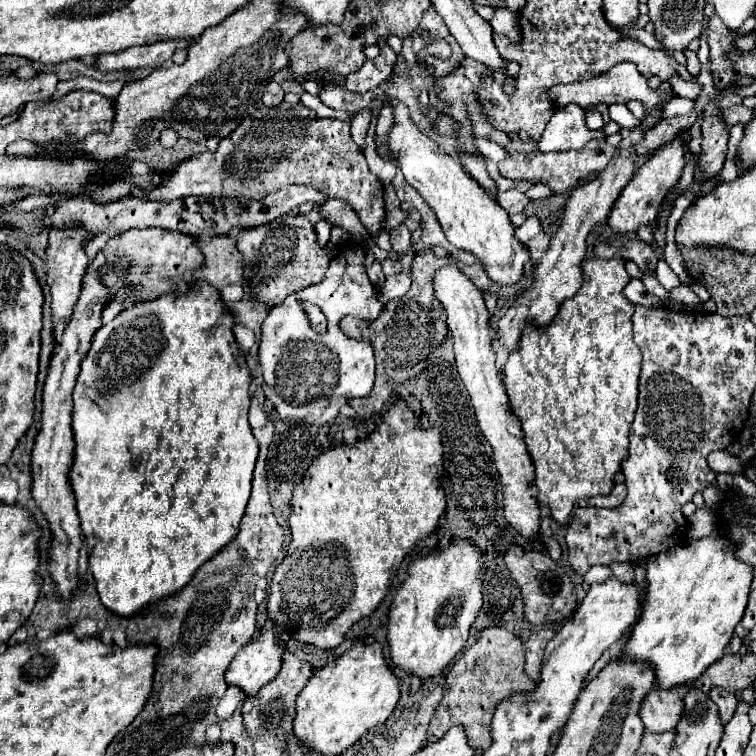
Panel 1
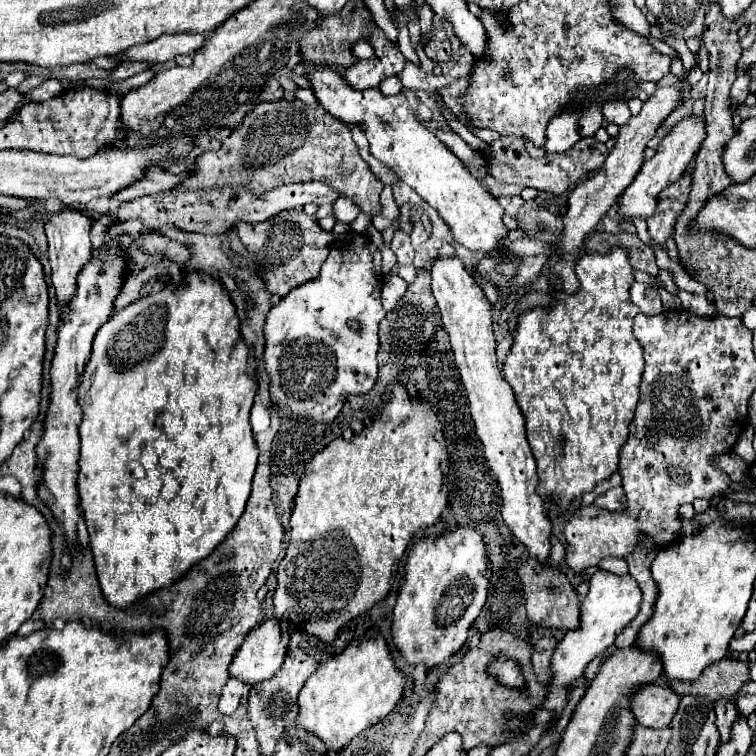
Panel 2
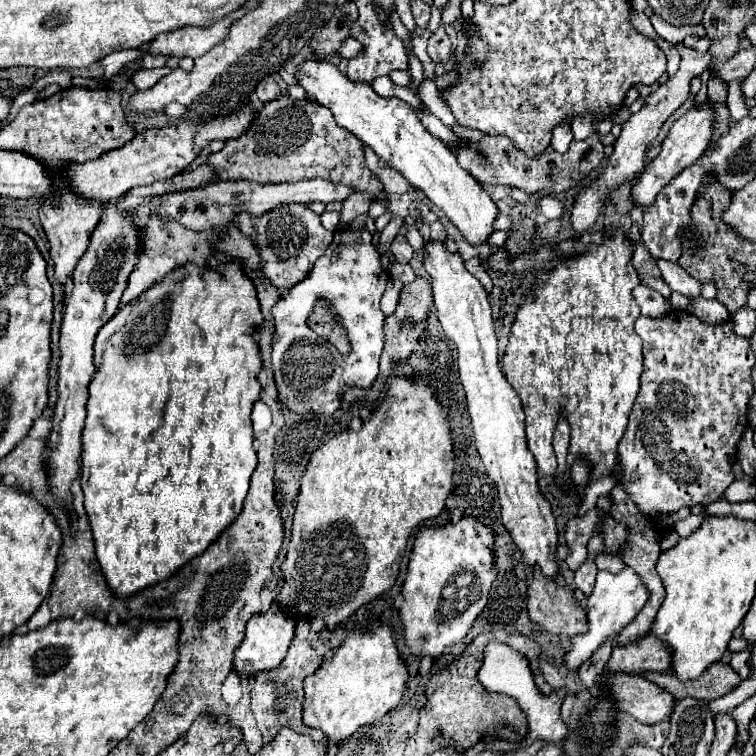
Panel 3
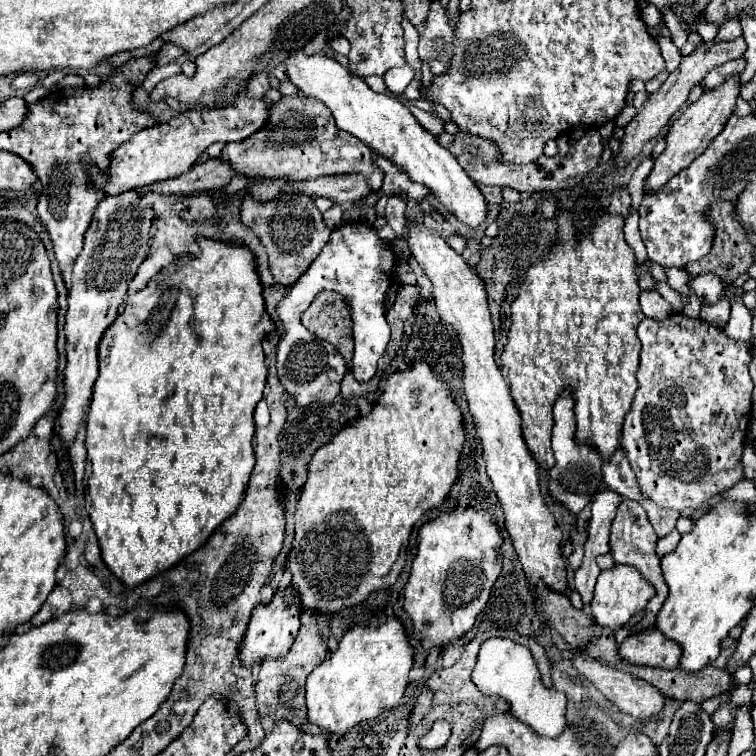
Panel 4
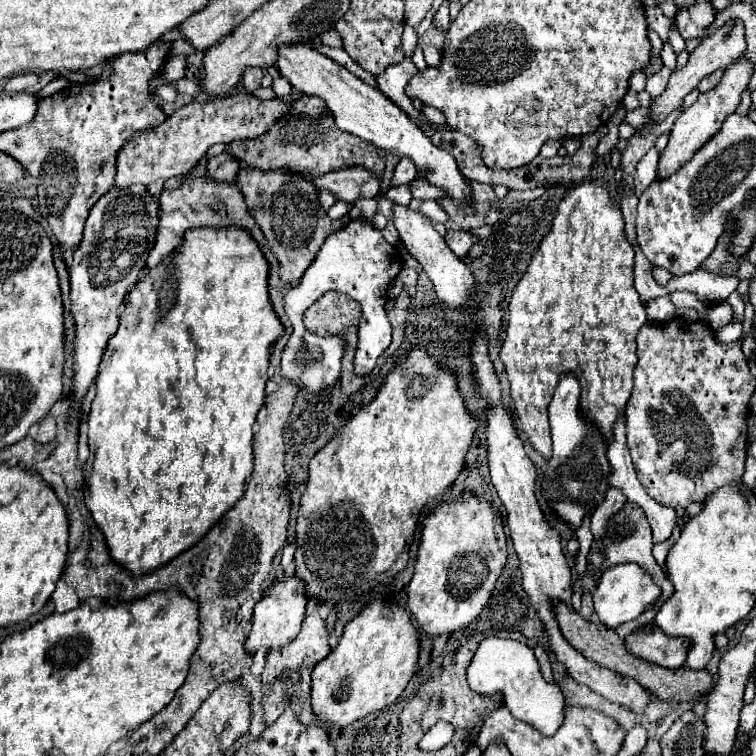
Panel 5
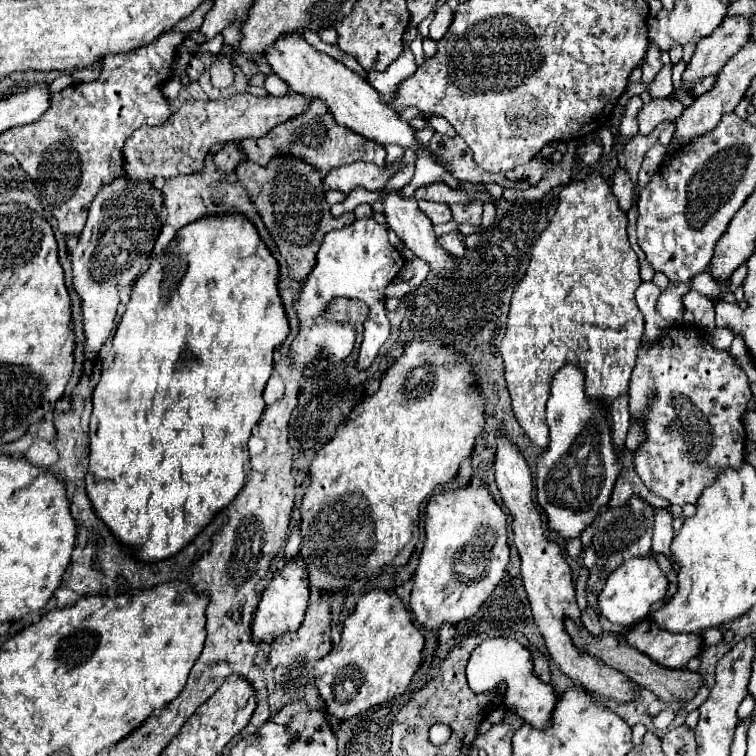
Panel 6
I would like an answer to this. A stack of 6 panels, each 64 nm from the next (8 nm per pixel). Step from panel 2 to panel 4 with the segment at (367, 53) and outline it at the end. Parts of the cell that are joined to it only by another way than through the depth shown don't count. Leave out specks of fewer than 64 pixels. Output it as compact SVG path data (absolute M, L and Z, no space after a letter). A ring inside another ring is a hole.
M336 36L336 38L328 38L328 46L330 50L336 50L340 54L348 54L350 52L350 42L344 38L344 36Z

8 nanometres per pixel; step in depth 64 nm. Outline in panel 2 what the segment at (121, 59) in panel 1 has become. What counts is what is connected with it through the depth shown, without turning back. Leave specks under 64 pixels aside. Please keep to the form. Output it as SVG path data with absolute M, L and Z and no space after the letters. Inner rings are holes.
M182 32L182 34L162 34L160 38L132 46L124 54L120 54L122 60L148 60L148 62L166 62L178 54L194 54L198 52L210 34L194 34L194 32Z

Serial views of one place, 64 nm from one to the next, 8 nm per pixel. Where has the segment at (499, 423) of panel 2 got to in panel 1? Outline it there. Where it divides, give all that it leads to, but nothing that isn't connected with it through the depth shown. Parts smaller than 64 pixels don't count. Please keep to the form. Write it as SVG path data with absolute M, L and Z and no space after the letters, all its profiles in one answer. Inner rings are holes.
M442 266L440 270L436 270L434 296L440 300L442 308L446 310L446 324L454 344L456 368L470 394L480 432L486 438L486 442L492 446L492 460L496 464L502 490L504 490L504 518L520 536L534 542L540 538L540 506L532 490L534 466L526 450L520 420L512 414L512 406L510 406L504 382L494 364L492 330L488 324L490 312L484 304L484 296L472 284L472 280L458 270L458 266Z

